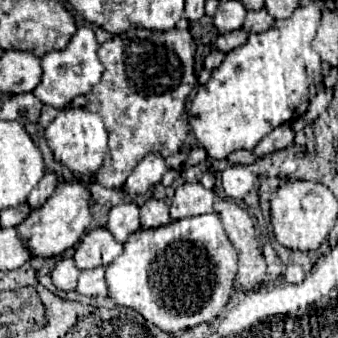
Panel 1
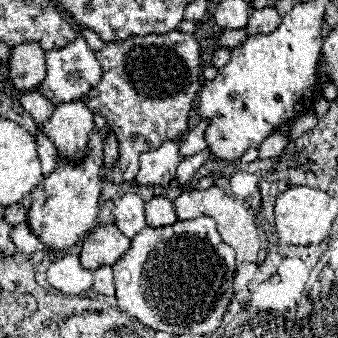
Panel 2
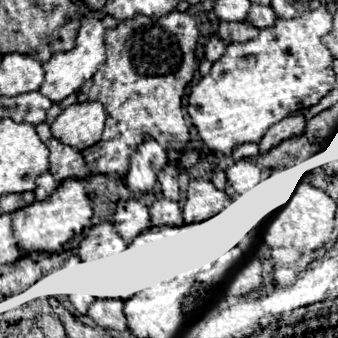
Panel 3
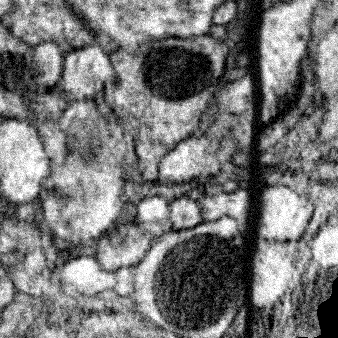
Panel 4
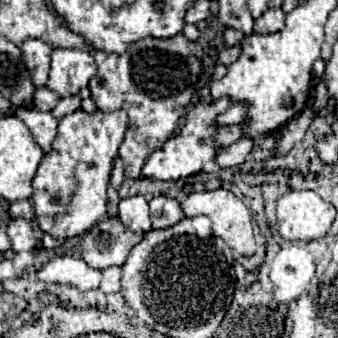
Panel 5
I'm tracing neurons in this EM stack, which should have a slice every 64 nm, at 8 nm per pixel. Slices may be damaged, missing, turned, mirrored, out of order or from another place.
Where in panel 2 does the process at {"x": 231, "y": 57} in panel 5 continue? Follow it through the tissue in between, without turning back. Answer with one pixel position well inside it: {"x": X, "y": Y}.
{"x": 221, "y": 58}

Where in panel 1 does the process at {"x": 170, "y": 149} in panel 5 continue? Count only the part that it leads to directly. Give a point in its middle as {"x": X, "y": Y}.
{"x": 153, "y": 168}

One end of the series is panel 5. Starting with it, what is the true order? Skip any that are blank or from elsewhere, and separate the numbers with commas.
5, 4, 2, 1, 3

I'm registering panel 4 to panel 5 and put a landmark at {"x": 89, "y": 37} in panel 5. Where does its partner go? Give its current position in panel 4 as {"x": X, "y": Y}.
{"x": 105, "y": 38}

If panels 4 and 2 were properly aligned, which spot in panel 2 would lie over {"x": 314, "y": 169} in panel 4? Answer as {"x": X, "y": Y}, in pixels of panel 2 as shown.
{"x": 334, "y": 171}

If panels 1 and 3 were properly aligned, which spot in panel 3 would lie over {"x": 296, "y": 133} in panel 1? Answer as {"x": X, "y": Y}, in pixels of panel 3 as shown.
{"x": 306, "y": 123}

